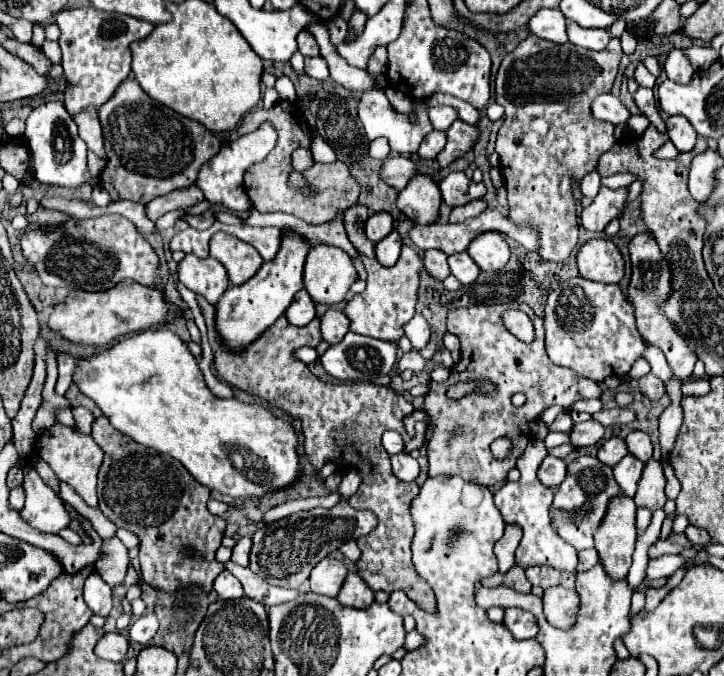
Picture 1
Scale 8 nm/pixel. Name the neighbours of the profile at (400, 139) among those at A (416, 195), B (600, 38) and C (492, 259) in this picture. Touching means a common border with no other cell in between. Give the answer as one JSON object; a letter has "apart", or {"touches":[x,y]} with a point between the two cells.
{"A":"apart","B":"apart","C":"apart"}

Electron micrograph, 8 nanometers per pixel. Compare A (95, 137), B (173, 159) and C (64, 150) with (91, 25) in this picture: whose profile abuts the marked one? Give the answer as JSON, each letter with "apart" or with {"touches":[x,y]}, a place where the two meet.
{"A":{"touches":[85,108]},"B":{"touches":[113,94]},"C":{"touches":[67,110]}}

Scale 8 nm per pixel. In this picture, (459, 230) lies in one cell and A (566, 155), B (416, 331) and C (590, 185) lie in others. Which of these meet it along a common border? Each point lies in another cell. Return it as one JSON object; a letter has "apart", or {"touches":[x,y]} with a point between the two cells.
{"A":{"touches":[522,225]},"B":"apart","C":"apart"}

